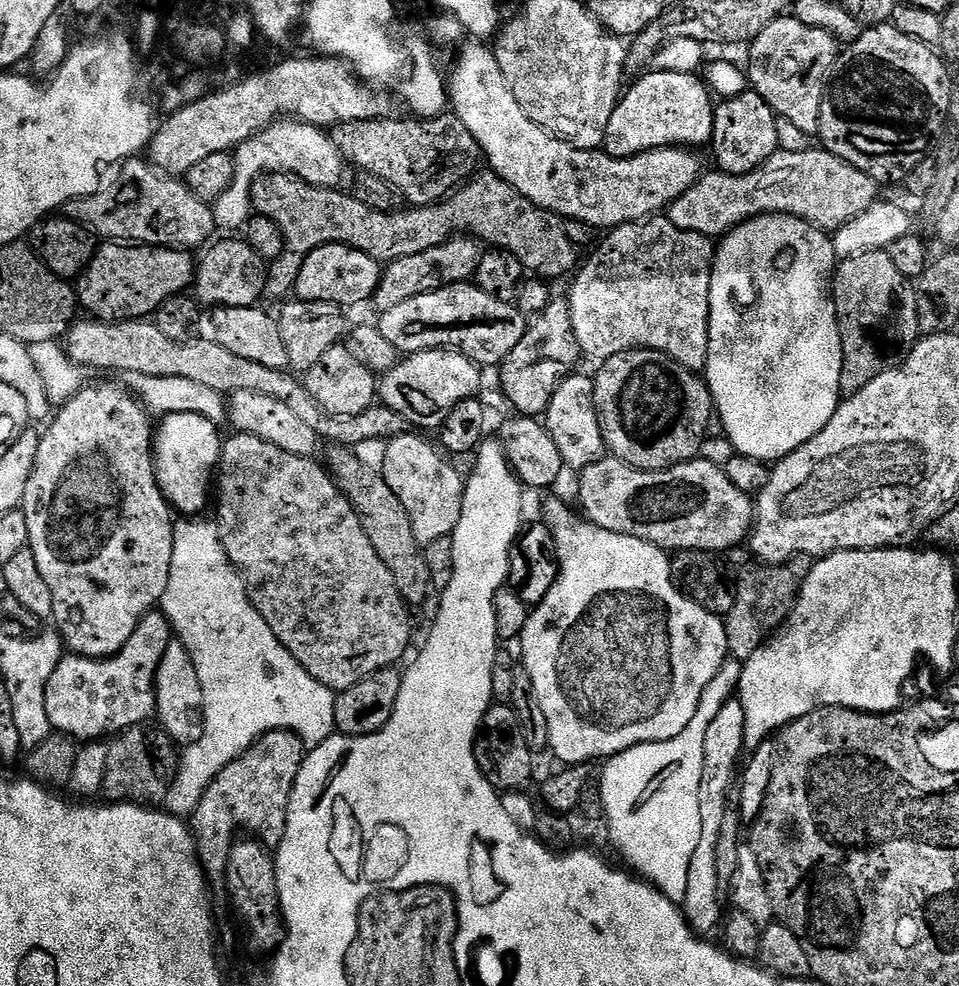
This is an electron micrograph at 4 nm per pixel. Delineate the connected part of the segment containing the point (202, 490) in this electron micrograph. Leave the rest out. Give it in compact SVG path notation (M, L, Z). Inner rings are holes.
M174 413L166 415L159 421L159 426L154 432L154 463L156 466L156 481L160 483L160 490L164 493L165 500L177 513L200 514L204 503L210 500L210 485L214 480L214 469L220 461L222 436L203 417L194 413Z

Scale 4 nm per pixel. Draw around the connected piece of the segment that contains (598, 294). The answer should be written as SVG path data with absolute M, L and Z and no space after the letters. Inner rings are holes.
M664 214L650 216L647 220L634 220L630 224L619 224L617 228L611 229L605 236L608 237L601 242L600 249L585 262L584 269L582 269L582 264L579 271L575 273L575 276L577 275L576 281L573 282L572 289L568 292L568 317L566 320L576 339L577 349L583 355L585 352L590 359L596 360L595 362L609 360L611 356L617 356L623 352L647 350L658 352L669 361L677 360L677 362L672 362L679 365L681 369L683 369L682 367L703 369L704 363L708 360L708 315L710 314L710 282L712 281L712 261L714 259L713 241L697 232L678 230L678 226L671 224L667 215Z

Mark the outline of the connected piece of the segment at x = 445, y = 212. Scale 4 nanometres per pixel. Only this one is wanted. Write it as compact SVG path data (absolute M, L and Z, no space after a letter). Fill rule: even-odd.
M280 170L273 171L273 173L273 176L261 175L252 183L250 204L259 215L275 222L280 228L283 243L292 244L292 252L296 258L303 258L315 248L321 248L327 244L345 244L347 248L358 250L375 260L391 262L398 258L406 258L410 254L422 254L444 243L456 233L471 234L477 241L485 240L493 249L510 253L514 258L518 258L525 273L535 274L548 282L553 282L552 280L558 279L559 276L566 275L568 271L571 273L577 267L578 249L570 242L570 238L566 238L565 221L556 213L546 212L534 202L530 202L522 193L511 188L501 176L497 176L491 170L481 171L475 178L457 188L447 200L438 204L430 204L427 208L412 206L407 209L409 212L400 212L401 210L375 212L356 201L352 194L343 196L340 190L315 188L297 176L287 175Z

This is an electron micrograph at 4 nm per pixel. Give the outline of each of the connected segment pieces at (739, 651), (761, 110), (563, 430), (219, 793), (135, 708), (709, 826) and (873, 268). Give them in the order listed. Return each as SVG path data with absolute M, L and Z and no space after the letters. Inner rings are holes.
M797 558L786 564L775 566L756 566L740 581L735 581L732 609L723 617L728 643L729 657L743 662L754 654L754 650L764 647L764 643L783 624L784 619L792 612L796 604L796 595L800 593L801 578L808 575L809 561Z
M745 90L737 96L721 99L715 105L712 118L710 149L712 148L713 154L716 155L715 167L721 172L729 172L731 176L745 176L747 172L761 168L779 149L777 127L775 126L776 120L777 115L772 111L772 107L758 93L751 90Z
M569 374L556 385L556 392L552 395L546 409L546 427L550 438L554 438L554 446L558 446L558 454L562 454L565 465L569 469L582 470L594 462L604 459L606 449L602 430L598 426L600 414L594 406L592 395L594 394L593 377L576 376Z
M267 732L245 750L243 756L230 762L230 766L226 766L226 770L222 770L214 782L210 782L202 794L202 802L198 802L190 817L191 831L197 837L212 836L215 832L224 836L235 828L249 828L253 832L249 833L265 845L279 844L284 836L288 795L292 793L305 755L303 742L293 732Z
M153 610L140 619L134 634L130 634L115 656L99 660L65 655L54 674L50 674L50 682L46 682L46 718L50 718L53 729L76 742L89 742L112 738L143 725L156 707L156 670L173 636L168 619Z
M732 698L714 716L710 724L706 724L702 735L704 737L704 762L702 783L699 787L699 814L702 817L702 833L698 840L697 849L690 860L687 874L686 898L682 905L684 918L693 932L700 936L712 931L721 923L720 902L718 900L717 878L717 844L719 827L722 826L722 817L728 807L728 794L735 785L738 772L736 758L744 750L744 722L745 712L742 710L739 699Z
M867 252L840 260L830 281L830 295L840 323L844 365L840 391L845 397L858 394L878 374L899 368L921 337L913 285L890 262L890 254Z

